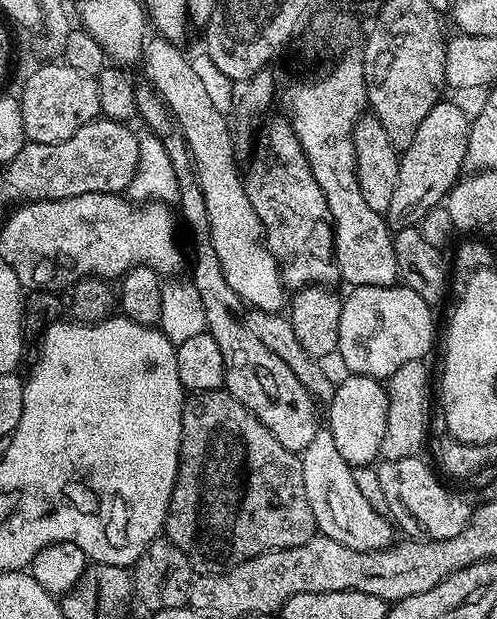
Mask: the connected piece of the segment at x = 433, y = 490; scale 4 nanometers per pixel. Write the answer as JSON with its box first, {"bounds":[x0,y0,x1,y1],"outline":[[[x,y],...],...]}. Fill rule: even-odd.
{"bounds":[378,457,472,541],"outline":[[[419,457],[397,461],[383,459],[378,464],[381,489],[387,502],[386,514],[394,520],[400,532],[404,531],[404,536],[413,539],[426,541],[457,537],[471,519],[472,504],[467,504],[461,496],[443,487],[444,480],[434,470],[431,472],[421,460]]]}

